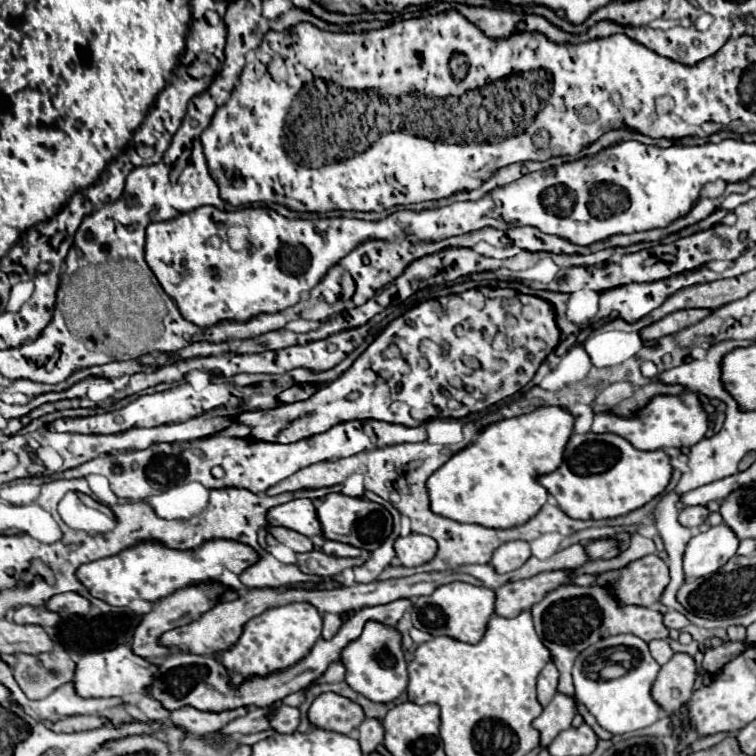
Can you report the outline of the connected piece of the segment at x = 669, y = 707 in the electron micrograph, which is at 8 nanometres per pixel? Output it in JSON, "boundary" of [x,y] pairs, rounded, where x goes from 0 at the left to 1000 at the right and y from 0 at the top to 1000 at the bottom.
{"boundary":[[[893,865],[872,886],[872,894],[864,907],[866,929],[872,929],[882,942],[898,939],[914,921],[919,894],[919,873],[911,865]]]}

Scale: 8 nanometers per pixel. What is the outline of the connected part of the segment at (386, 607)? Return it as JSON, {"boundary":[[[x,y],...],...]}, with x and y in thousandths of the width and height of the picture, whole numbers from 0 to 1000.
{"boundary":[[[541,794],[480,804],[480,807],[470,810],[464,817],[459,817],[459,823],[451,828],[451,833],[443,839],[440,847],[419,847],[417,854],[411,857],[411,862],[393,878],[366,886],[366,889],[358,889],[353,894],[332,894],[316,907],[306,905],[303,886],[287,870],[250,865],[250,862],[229,862],[216,873],[210,892],[200,907],[200,921],[208,923],[210,929],[216,929],[216,934],[224,939],[237,939],[239,934],[255,934],[261,939],[290,942],[290,939],[303,939],[303,937],[316,937],[316,934],[358,934],[364,929],[374,926],[377,921],[406,910],[435,884],[435,878],[451,876],[451,862],[462,854],[462,849],[467,849],[478,841],[480,828],[488,820],[504,823],[509,828],[522,828],[538,804],[541,804]]]}

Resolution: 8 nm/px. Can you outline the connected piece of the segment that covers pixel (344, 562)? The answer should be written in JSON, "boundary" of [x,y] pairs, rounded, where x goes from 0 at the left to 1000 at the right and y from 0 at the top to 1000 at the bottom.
{"boundary":[[[422,728],[406,730],[406,733],[393,733],[393,749],[398,757],[403,759],[414,759],[414,762],[443,762],[451,759],[456,751],[470,751],[470,749],[480,749],[483,741],[480,738],[446,738],[446,735],[433,735]]]}

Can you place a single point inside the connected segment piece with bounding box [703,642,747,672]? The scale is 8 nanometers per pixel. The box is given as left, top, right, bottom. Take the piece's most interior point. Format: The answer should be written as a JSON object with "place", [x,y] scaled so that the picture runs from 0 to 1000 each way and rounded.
{"place":[944,869]}

